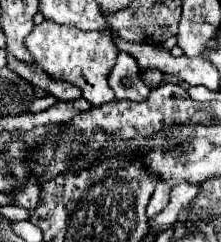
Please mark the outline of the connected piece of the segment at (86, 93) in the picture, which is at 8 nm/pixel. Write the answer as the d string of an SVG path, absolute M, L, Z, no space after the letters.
M44 20L40 26L34 26L32 32L24 38L26 50L34 56L34 62L42 66L52 78L66 80L82 90L82 98L94 106L114 100L114 92L108 86L108 74L114 68L114 58L118 48L110 30L74 30L72 26L60 26L50 20Z

